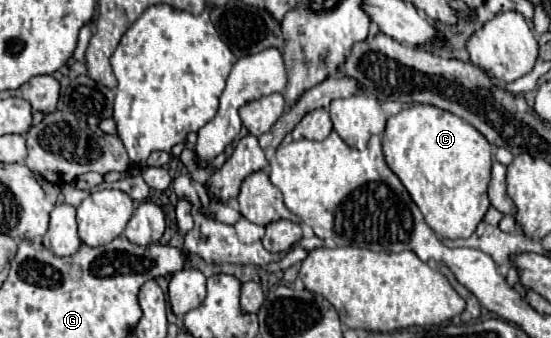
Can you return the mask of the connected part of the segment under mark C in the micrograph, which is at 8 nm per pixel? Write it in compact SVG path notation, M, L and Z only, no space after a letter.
M411 105L387 119L387 129L383 133L383 153L389 169L401 179L411 199L421 209L425 223L437 233L439 239L459 239L473 235L489 209L487 185L491 175L491 145L473 125L437 107Z

